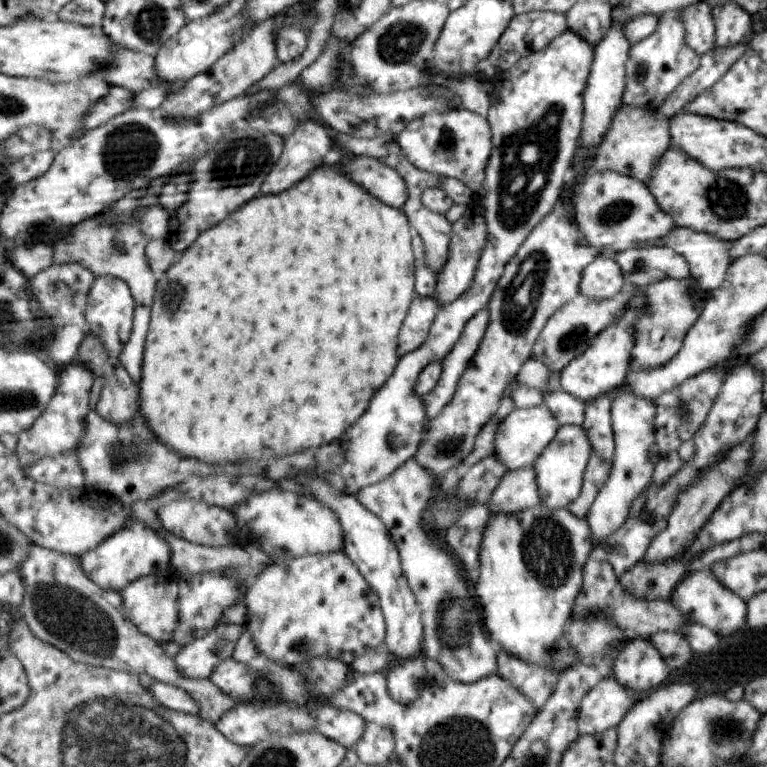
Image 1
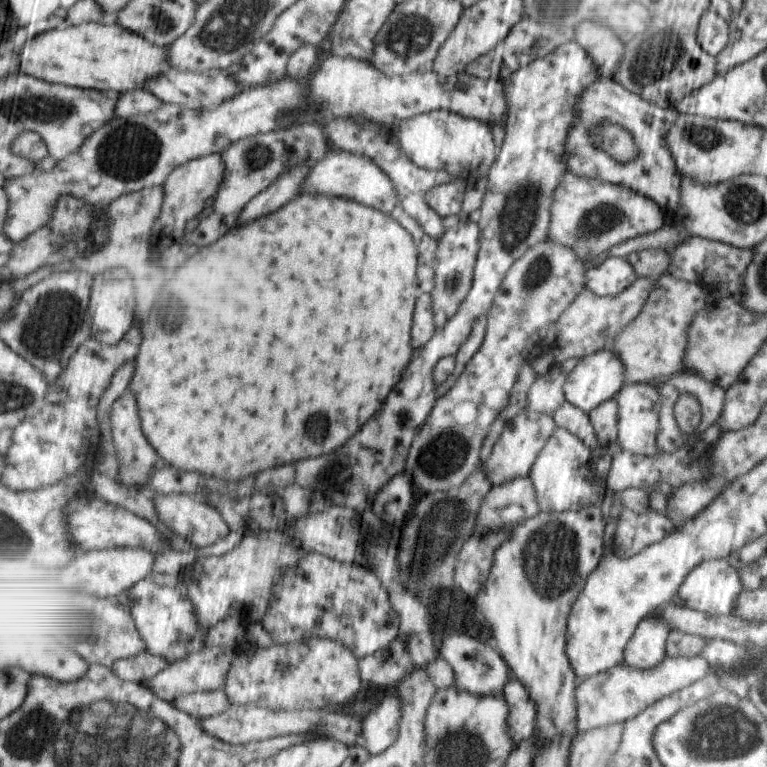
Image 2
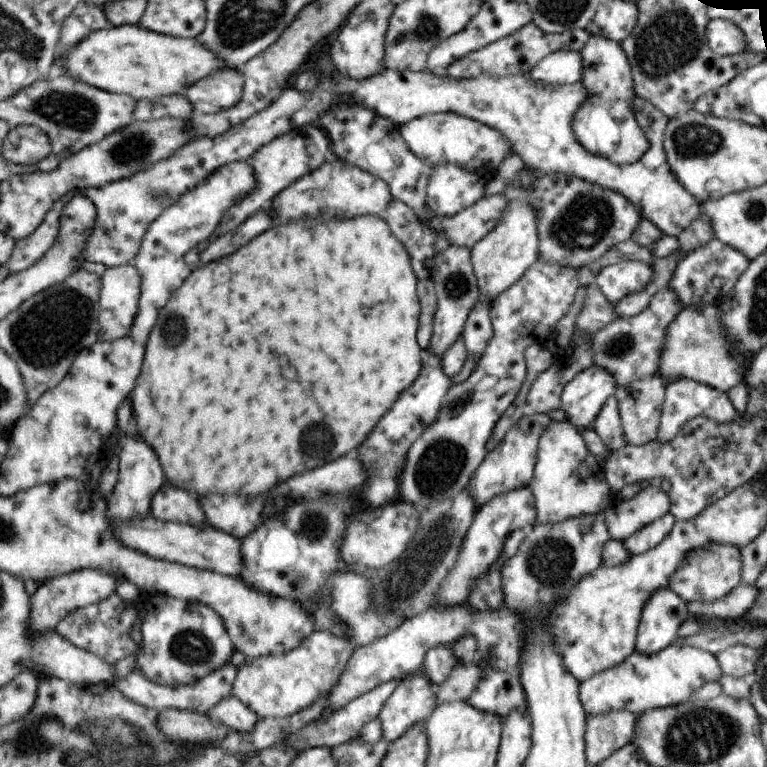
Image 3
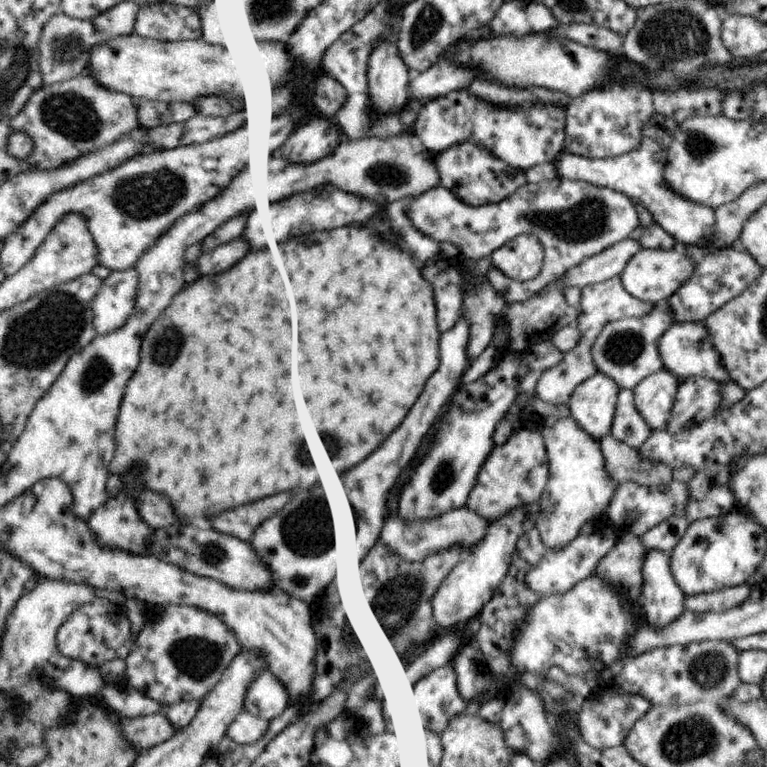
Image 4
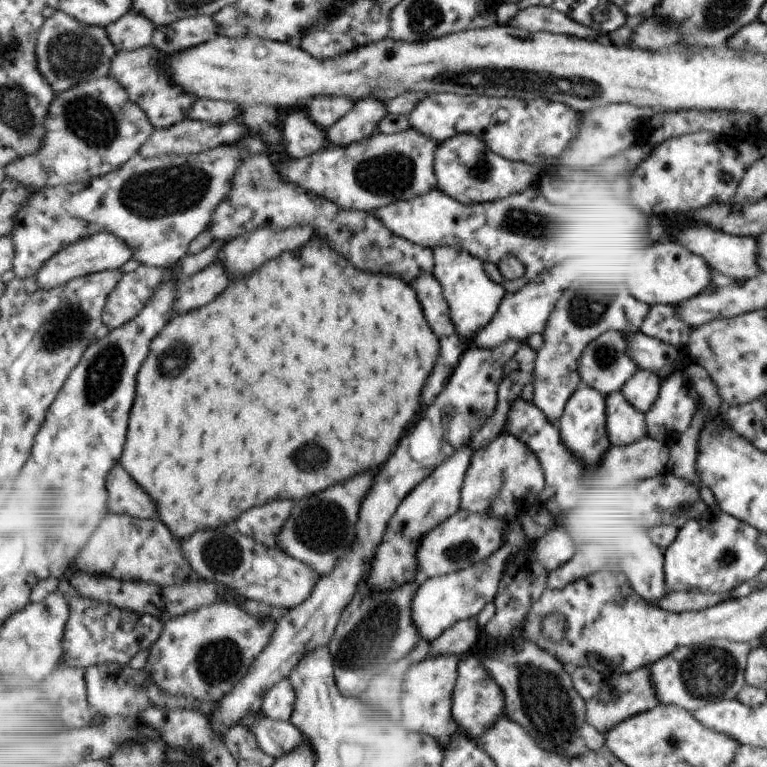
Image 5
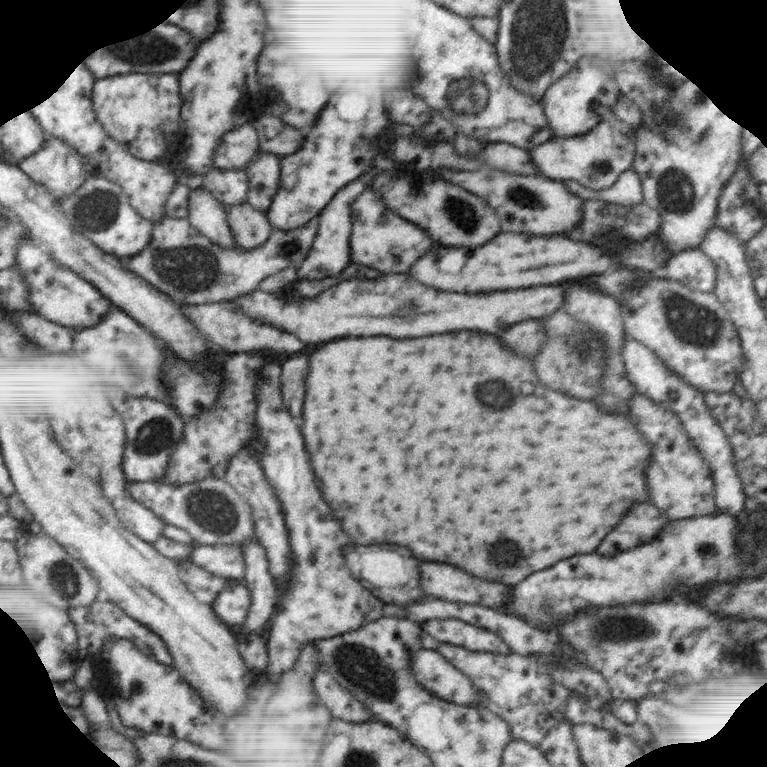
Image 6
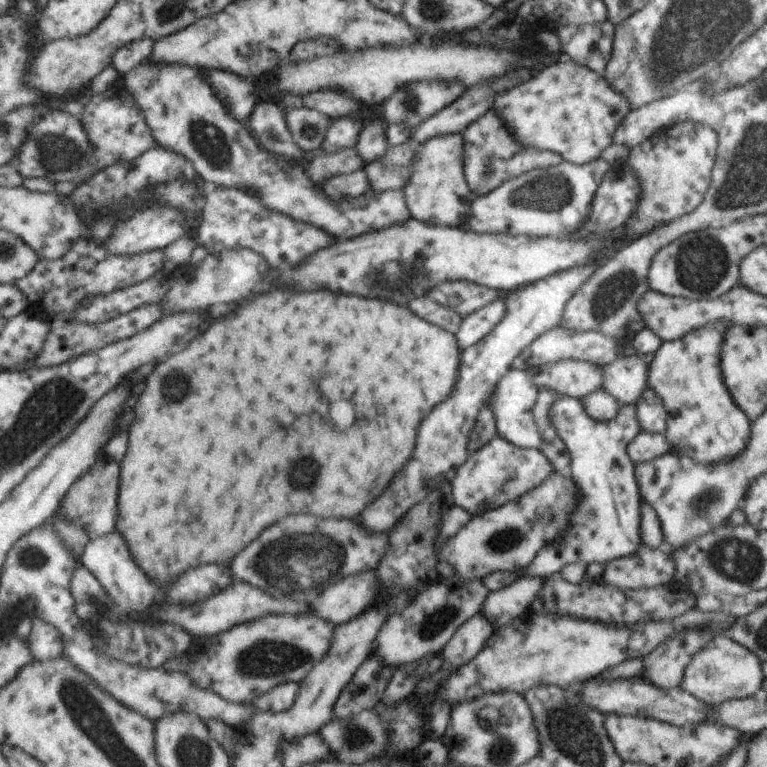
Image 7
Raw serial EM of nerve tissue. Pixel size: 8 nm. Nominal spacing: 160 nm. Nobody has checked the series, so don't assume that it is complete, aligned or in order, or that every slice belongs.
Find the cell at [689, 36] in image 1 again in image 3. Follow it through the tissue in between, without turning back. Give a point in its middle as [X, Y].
[725, 38]

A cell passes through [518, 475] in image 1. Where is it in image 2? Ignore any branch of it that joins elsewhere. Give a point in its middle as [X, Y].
[506, 507]

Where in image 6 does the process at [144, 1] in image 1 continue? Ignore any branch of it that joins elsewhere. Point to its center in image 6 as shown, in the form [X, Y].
[324, 598]

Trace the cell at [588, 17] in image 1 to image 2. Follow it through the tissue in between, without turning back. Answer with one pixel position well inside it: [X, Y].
[605, 49]

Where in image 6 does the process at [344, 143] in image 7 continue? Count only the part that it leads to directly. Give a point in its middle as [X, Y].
[205, 586]

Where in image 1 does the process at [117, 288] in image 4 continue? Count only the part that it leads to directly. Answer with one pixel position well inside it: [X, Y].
[112, 305]

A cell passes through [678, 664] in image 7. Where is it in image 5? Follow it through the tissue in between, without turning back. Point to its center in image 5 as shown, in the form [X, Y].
[630, 694]

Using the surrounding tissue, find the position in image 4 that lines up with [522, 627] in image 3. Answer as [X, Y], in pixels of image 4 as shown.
[531, 625]

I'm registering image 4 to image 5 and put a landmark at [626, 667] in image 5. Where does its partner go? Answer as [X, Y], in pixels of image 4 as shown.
[632, 665]

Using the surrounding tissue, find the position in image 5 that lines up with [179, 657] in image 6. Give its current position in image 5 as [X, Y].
[295, 54]

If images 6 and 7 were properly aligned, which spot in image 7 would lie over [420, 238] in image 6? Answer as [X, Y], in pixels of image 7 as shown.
[475, 502]

